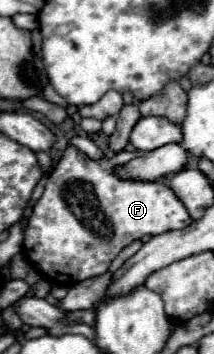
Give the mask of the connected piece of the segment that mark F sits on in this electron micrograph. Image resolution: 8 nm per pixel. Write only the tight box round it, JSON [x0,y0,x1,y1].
[23,145,191,287]

